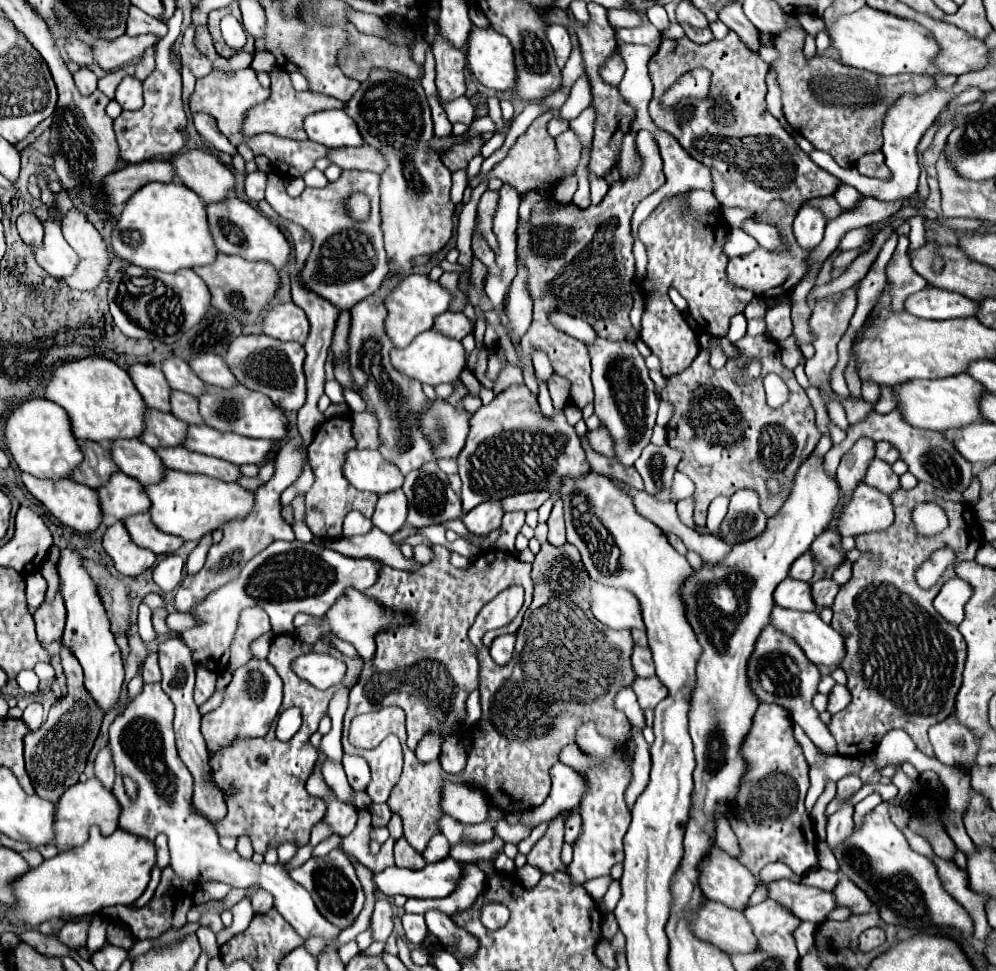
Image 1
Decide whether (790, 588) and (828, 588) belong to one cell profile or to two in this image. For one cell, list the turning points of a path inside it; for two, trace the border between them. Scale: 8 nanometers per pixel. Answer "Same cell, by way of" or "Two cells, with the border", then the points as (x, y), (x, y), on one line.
Two cells, with the border (811, 583), (813, 598), (819, 610)

